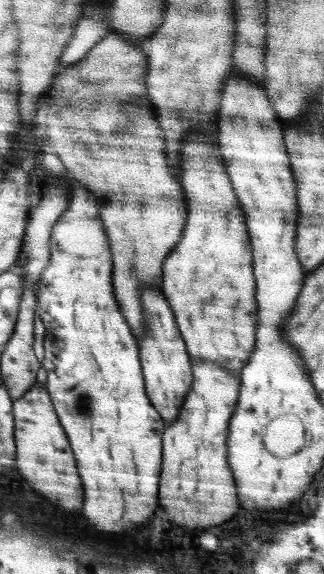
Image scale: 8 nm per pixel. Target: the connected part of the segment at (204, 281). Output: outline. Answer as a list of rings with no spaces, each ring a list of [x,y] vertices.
[[[199,128],[193,130],[193,136],[185,140],[185,150],[181,152],[181,184],[188,196],[189,216],[185,232],[177,246],[169,253],[164,262],[164,280],[161,283],[163,295],[167,297],[181,337],[188,348],[191,359],[205,359],[227,367],[233,375],[241,376],[245,364],[253,354],[255,345],[255,278],[252,258],[252,246],[249,242],[247,220],[241,208],[239,197],[231,186],[231,177],[227,174],[225,160],[221,156],[217,128]]]

